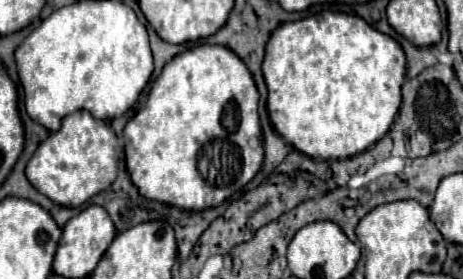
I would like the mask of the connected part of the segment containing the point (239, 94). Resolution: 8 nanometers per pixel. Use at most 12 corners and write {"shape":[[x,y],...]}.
{"shape":[[219,44],[125,124],[131,182],[185,210],[259,172],[259,90]]}

